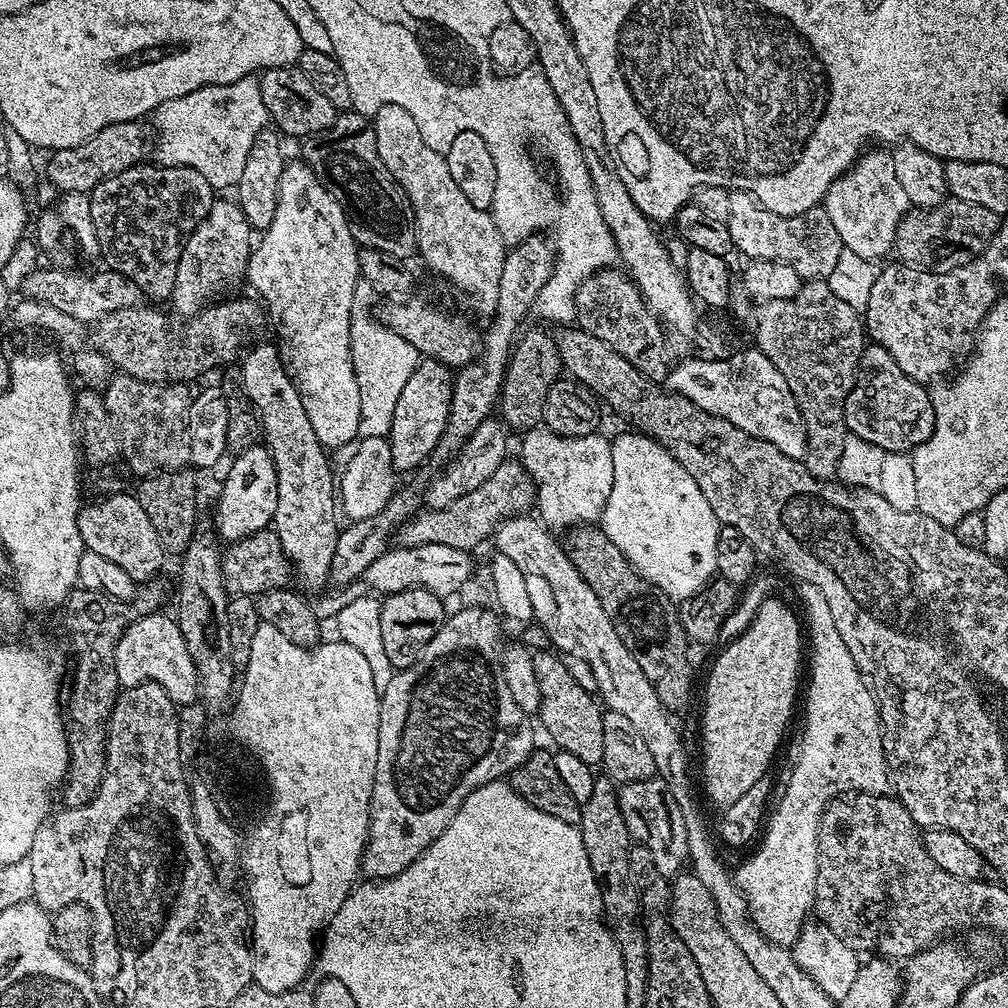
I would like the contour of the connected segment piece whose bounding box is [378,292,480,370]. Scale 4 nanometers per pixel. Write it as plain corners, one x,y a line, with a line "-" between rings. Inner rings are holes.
411,293
401,300
390,300
378,318
392,332
397,333
404,341
410,342
416,352
423,357
442,362
444,365
459,370
467,365
479,349
480,334
462,316
448,314
440,306
431,306
426,296

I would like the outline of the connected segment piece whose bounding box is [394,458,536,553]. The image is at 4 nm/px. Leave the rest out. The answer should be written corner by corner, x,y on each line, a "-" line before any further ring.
505,458
486,478
478,490
470,490
470,494
462,494
450,506
441,508
425,507
417,511
416,515
408,517
394,533
394,540
401,548
422,546
423,544
437,544
450,546
466,553
471,553
484,539
495,533
496,527
509,516
519,516
527,513
533,507
536,499
536,485
531,476
524,469
523,463
516,458

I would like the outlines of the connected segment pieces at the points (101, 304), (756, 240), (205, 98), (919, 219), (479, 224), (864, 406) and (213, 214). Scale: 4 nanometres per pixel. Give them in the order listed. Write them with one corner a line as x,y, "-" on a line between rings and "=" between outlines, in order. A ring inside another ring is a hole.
42,266
24,280
20,290
27,299
46,302
48,306
55,306
85,324
95,323
108,313
137,307
142,296
132,280
111,268
86,275
=
730,191
730,216
727,220
733,249
748,260
777,260
798,270
801,281
823,280
838,263
842,247
838,230
830,222
823,206
806,210
802,214
783,216
766,210
749,192
=
255,75
238,78
238,82
229,84
211,84
198,90
190,90
190,94
182,94
182,98
170,98
170,102
162,102
154,113
154,160
166,168
193,168
210,182
213,190
220,188
235,189
242,178
242,170
246,170
246,158
250,154
254,140
269,123
266,102
262,102
262,90
259,79
=
945,198
933,208
909,207
898,222
894,252
911,268
928,270
935,265
932,263
939,258
944,247
965,248
968,254
981,252
994,238
1001,219
994,210
986,210
986,206
974,206
974,202
962,202
955,198
=
387,104
377,110
371,117
370,130
376,139
376,149
386,166
386,170
396,179
400,189
410,198
414,218
416,219
416,246
419,259
424,259
438,275
449,280
464,296
473,300
472,308
481,312
484,318
491,317
496,311
498,302
498,282
502,279
502,262
506,255
506,245
498,234
498,226
492,221
491,211
470,206
458,190
454,178
450,178
450,170
445,153
430,150
426,146
426,138
422,138
422,130
418,130
418,122
402,106
=
869,343
860,356
856,381
845,400
847,431
880,447
885,454
908,454
934,434
935,417
929,389
904,373
902,366
890,358
890,350
=
229,200
213,201
210,213
192,231
179,256
170,304
183,318
196,315
200,299
218,295
224,284
230,284
238,278
240,280
246,273
254,247
254,229
242,213
239,203

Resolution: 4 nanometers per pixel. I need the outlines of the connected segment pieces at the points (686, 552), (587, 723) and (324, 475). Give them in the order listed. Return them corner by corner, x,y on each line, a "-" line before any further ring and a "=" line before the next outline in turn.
635,430
635,432
620,432
617,436
613,435
611,441
614,462
614,484
613,490
610,491
610,498
604,507
602,517
602,527
606,538
610,538
610,542
614,542
614,546
618,546
618,550
622,550
622,554
632,563
632,567
635,568
636,573
650,581
658,590
662,590
662,594
666,594
669,600
679,602
690,598
690,594
697,592
704,583
717,575
716,546
718,544
720,528
718,527
716,515
710,510
710,502
706,502
706,498
702,498
702,494
698,490
698,482
694,482
694,478
690,478
690,474
686,474
686,470
682,470
680,463
658,441
645,435
644,432
640,430
=
540,650
534,655
534,674
538,674
538,691
541,692
538,719
559,751
575,754
582,762
593,766
603,765
602,718
604,712
597,697
583,689
570,674
567,663
555,651
=
258,344
251,348
240,360
240,386
257,411
262,436
278,474
278,501
272,528
282,542
284,555
292,563
295,576
297,574
308,589
318,590
327,586
331,579
330,564
339,536
336,474
325,447
316,437
302,400
283,368
277,345

